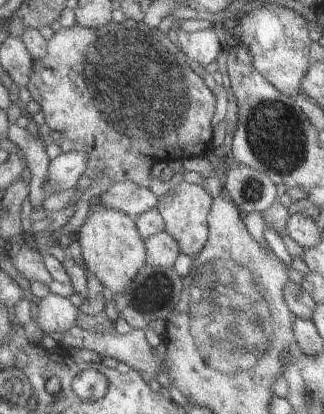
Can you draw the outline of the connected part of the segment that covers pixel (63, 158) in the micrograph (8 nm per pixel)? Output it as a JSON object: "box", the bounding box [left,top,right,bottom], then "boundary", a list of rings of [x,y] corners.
{"box":[49,151,89,192],"boundary":[[[81,151],[63,152],[53,159],[49,177],[57,186],[56,192],[68,192],[76,188],[89,169],[89,164],[89,155]]]}

